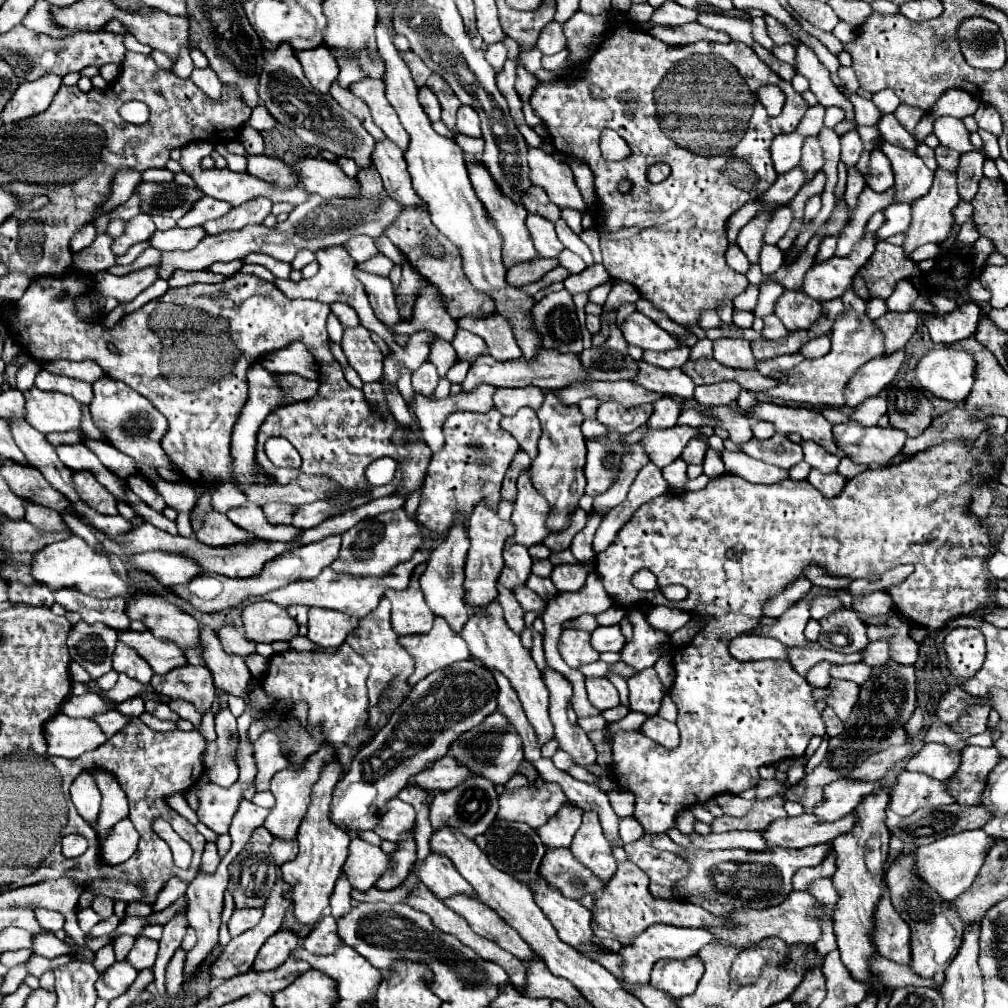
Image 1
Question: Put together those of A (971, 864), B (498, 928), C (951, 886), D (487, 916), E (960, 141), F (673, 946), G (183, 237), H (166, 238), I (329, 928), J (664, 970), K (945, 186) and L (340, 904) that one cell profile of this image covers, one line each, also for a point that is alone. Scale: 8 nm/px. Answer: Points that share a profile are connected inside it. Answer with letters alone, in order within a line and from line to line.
A C
B D
E
F
G H
I
J
K
L

